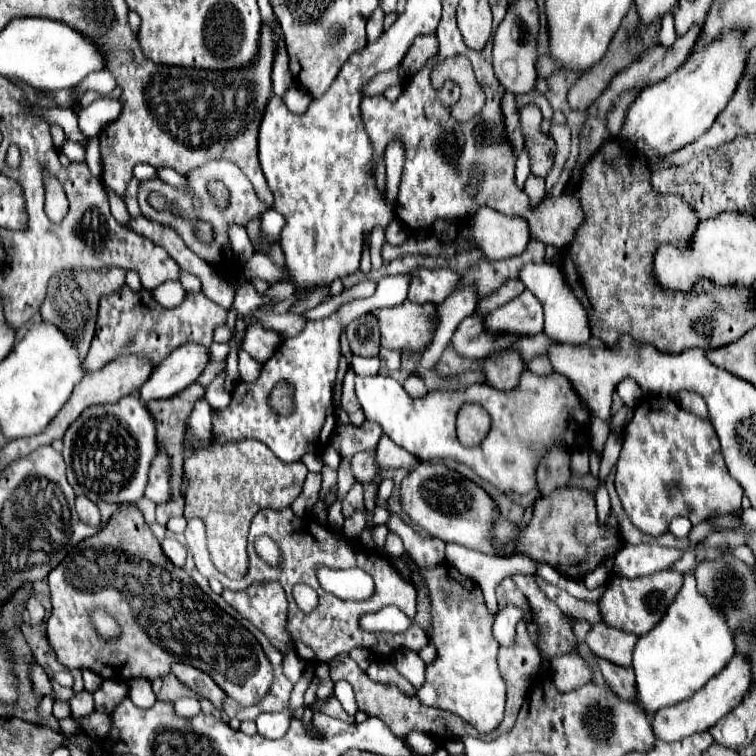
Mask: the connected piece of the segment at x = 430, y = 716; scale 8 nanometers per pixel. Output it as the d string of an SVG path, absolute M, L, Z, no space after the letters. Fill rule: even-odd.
M347 654L333 658L329 664L331 664L331 678L333 678L333 682L339 682L339 680L349 682L353 686L353 692L355 692L357 708L361 712L365 712L367 716L381 718L391 728L393 734L407 736L409 732L417 730L417 732L423 732L423 734L429 734L429 736L437 736L441 740L455 740L455 738L459 738L459 734L457 734L457 720L455 720L453 714L445 714L445 712L441 712L437 708L423 706L415 696L403 694L393 684L379 684L379 682L369 680L367 674Z

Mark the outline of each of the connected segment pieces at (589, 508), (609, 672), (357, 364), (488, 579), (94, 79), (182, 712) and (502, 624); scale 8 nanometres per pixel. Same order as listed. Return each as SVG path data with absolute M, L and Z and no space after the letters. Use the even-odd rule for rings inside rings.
M575 486L555 488L549 496L539 498L533 520L525 530L527 534L523 538L523 552L573 580L583 580L585 574L593 572L601 562L615 556L623 548L617 516L611 512L605 520L605 526L601 526L597 520L595 496L589 490Z
M595 658L595 664L603 674L605 682L611 686L611 690L617 692L619 698L633 702L633 694L637 694L637 686L633 682L633 670L615 666L611 662L605 662L603 658Z
M353 356L351 368L359 376L375 376L379 372L379 356L375 356L375 358L357 358L357 356Z
M447 544L445 556L451 566L455 566L461 574L469 576L481 586L485 600L493 612L497 612L497 600L493 596L493 588L505 576L511 576L515 572L527 572L527 574L535 572L535 560L529 560L527 556L521 554L515 554L511 558L485 556L459 544Z
M101 72L89 74L89 76L81 82L81 86L77 86L77 90L95 90L95 92L99 92L99 94L103 94L103 96L111 94L115 88L117 88L115 78L113 78L113 76L103 76Z
M181 698L175 702L175 714L179 718L193 718L201 712L199 708L199 702L195 698Z
M507 604L503 610L499 610L495 624L493 624L493 634L499 640L501 646L511 646L515 638L515 626L523 618L523 610L519 610L513 604Z

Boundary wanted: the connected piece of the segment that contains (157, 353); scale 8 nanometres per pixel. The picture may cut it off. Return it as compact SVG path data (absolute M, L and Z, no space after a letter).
M123 286L117 294L105 296L99 300L97 330L91 342L91 350L85 358L85 368L95 372L103 368L117 356L123 354L141 354L151 362L159 364L169 356L177 346L185 342L199 342L211 346L213 332L217 326L223 326L227 320L227 310L205 300L199 292L185 292L185 300L175 308L163 308L151 294L151 290L133 292L129 286Z

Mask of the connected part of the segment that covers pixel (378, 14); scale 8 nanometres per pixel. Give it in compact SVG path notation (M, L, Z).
M377 8L377 10L371 14L371 18L369 18L369 22L367 22L367 40L369 40L369 42L375 42L375 40L383 34L383 18L385 18L385 14L383 14L381 8Z

